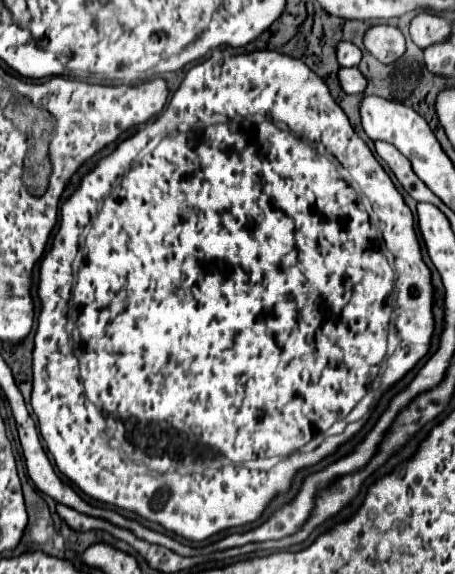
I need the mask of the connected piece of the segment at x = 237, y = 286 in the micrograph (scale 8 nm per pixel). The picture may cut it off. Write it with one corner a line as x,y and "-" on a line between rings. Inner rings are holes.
219,49
219,51
213,51
213,53
211,53
211,57
209,57
209,59
207,59
207,61
203,61
203,63
197,63
197,65
195,65
195,67
191,67
191,71
189,71
189,73
187,73
187,75
185,75
185,79
183,79
183,83
181,83
181,85
179,85
179,89
177,89
177,91
175,91
175,93
173,93
173,97
171,97
171,103
168,103
168,105
167,105
167,107
166,107
166,109
165,109
165,110
164,110
164,111
163,111
163,115
161,115
161,117
159,117
159,119
156,119
156,120
155,120
155,121
153,121
153,122
150,122
150,123
147,123
147,124
145,124
145,125
142,125
142,126
140,126
140,127
139,127
139,129
138,129
138,131
137,131
137,133
135,133
135,135
131,135
131,137
129,137
129,139
125,139
125,141
121,141
121,143
119,143
119,145
117,145
117,149
115,149
115,151
113,151
113,153
111,153
111,155
109,155
109,157
105,157
105,159
99,159
99,161
97,161
97,165
95,165
95,169
91,169
91,171
89,171
89,173
85,173
85,175
83,175
83,179
81,179
81,181
79,181
79,187
77,187
77,189
75,189
75,191
73,191
73,193
71,193
71,195
69,195
69,198
68,198
68,200
67,200
67,201
66,201
66,202
65,202
65,203
63,203
63,207
61,207
61,221
59,221
59,231
58,231
58,233
57,233
57,235
55,235
55,238
54,238
54,239
53,239
53,245
51,245
51,249
49,249
49,253
47,253
47,255
45,255
45,257
43,257
43,261
41,261
41,267
39,267
39,285
37,285
37,295
39,295
39,301
41,301
41,313
39,313
39,317
37,317
37,333
35,333
35,347
33,347
33,391
31,391
31,405
33,405
33,411
35,411
35,415
37,415
37,419
39,419
39,429
41,429
41,436
42,436
42,438
43,438
43,439
45,439
45,443
47,443
47,449
49,449
49,451
51,451
51,455
53,455
53,459
55,459
55,465
57,465
57,469
59,469
59,471
61,471
61,473
63,473
63,475
65,475
65,477
67,477
67,479
69,479
69,481
71,481
71,483
73,483
73,485
77,485
77,487
79,487
79,489
81,489
81,491
83,491
83,493
85,493
85,495
87,495
87,497
91,497
91,499
95,499
95,501
101,501
101,503
107,503
107,505
111,505
111,507
117,507
117,509
125,509
125,511
131,511
131,513
135,513
135,515
139,515
139,517
141,517
141,519
147,519
147,521
153,521
153,523
159,523
159,525
161,525
161,527
165,527
165,529
167,529
167,531
171,531
171,533
175,533
175,535
179,535
179,537
183,537
183,539
187,539
187,541
197,541
197,543
199,543
199,541
205,541
205,539
209,539
209,537
211,537
211,535
217,535
217,533
221,533
221,531
227,531
227,529
233,529
233,527
243,527
243,525
249,525
249,523
253,523
253,521
257,521
257,519
259,519
259,517
261,517
261,515
263,515
263,511
265,511
265,509
267,509
267,505
269,505
269,503
271,503
271,501
273,501
273,499
275,499
275,497
277,497
277,495
281,495
281,493
287,493
287,491
289,491
289,487
291,487
291,483
293,483
293,477
295,477
295,473
297,473
297,471
301,471
301,469
307,469
307,467
313,467
313,465
317,465
317,463
319,463
319,461
323,461
323,459
325,459
325,457
329,457
329,455
333,455
333,453
335,453
335,451
337,451
337,449
339,449
339,447
341,447
341,445
343,445
343,443
347,443
347,441
349,441
349,439
351,439
351,438
352,438
352,437
354,437
354,436
355,436
355,433
359,433
359,431
360,431
360,430
361,430
361,429
362,429
362,427
363,427
363,425
364,425
364,424
365,424
365,422
366,422
366,420
359,420
359,421
356,421
356,422
352,422
352,423
349,423
349,424
348,424
348,425
347,425
347,426
346,426
346,427
345,427
345,429
344,429
344,431
343,431
343,432
342,432
342,433
341,433
341,434
338,434
338,435
335,435
335,437
329,437
329,441
323,441
323,440
324,440
324,438
325,438
325,436
326,436
326,434
324,434
324,432
323,432
323,431
327,431
327,429
329,429
329,427
331,427
331,425
333,425
333,423
337,423
337,421
341,421
341,419
345,419
345,417
347,417
347,415
349,415
349,413
351,413
351,409
353,409
353,407
355,407
355,405
357,405
357,403
359,403
359,401
361,401
361,399
363,399
363,397
365,397
365,393
367,393
367,387
369,387
369,385
371,385
371,383
373,383
373,381
375,381
375,379
377,379
377,377
379,377
379,365
381,365
381,361
383,361
383,359
385,359
385,355
387,355
387,327
389,327
389,319
391,319
391,313
387,313
387,299
389,299
389,295
391,295
391,291
393,291
393,285
397,285
397,289
399,289
399,307
397,307
397,323
395,323
395,327
397,327
397,333
399,333
399,339
401,339
401,343
399,343
399,347
397,347
397,349
395,349
395,353
393,353
393,355
391,355
391,357
387,357
387,361
385,361
385,371
383,371
383,377
380,377
380,380
381,380
381,381
383,381
383,389
385,389
385,391
387,391
387,389
391,389
391,387
393,387
393,385
395,385
395,383
399,383
399,381
401,381
401,379
403,379
403,377
405,377
405,375
407,375
407,373
409,373
409,371
411,371
411,369
413,369
413,367
415,367
415,365
417,365
417,363
419,363
419,361
421,361
421,359
423,359
423,357
425,357
425,355
427,355
427,353
429,353
429,349
431,349
431,339
433,339
433,331
435,331
435,319
433,319
433,283
431,283
431,271
429,271
429,267
427,267
427,265
425,265
425,261
423,261
423,255
421,255
421,245
419,245
419,241
417,241
417,235
415,235
415,229
413,229
413,213
411,213
411,209
409,209
409,207
407,207
407,203
405,203
405,201
403,201
403,195
401,195
401,193
399,193
399,191
397,191
397,187
395,187
395,185
393,185
393,181
391,181
391,177
389,177
389,175
387,175
387,173
385,173
385,171
383,171
383,167
381,167
381,165
379,165
379,161
377,161
377,159
375,159
375,157
373,157
373,153
371,153
371,149
369,149
369,147
367,147
367,145
365,145
365,141
363,141
363,139
361,139
361,137
357,137
357,133
355,133
355,131
353,131
353,127
351,127
351,123
349,123
349,119
347,119
347,115
345,115
345,113
343,113
343,109
341,109
341,107
339,107
339,105
337,105
337,103
335,103
335,101
333,101
333,97
331,97
331,93
329,93
329,87
327,87
327,85
325,85
325,83
323,83
323,81
321,81
321,77
317,77
317,75
315,75
315,73
313,73
313,71
311,71
311,69
309,69
309,67
307,67
307,65
305,65
305,63
301,63
301,61
297,61
297,59
293,59
293,57
287,57
287,55
281,55
281,53
277,53
277,51
253,51
253,53
241,53
241,55
235,55
235,53
231,53
231,51
227,51
227,49
-
255,113
261,113
261,115
263,115
263,117
265,117
265,121
263,121
263,123
253,123
253,121
251,121
251,119
247,119
247,115
255,115
-
275,123
281,123
281,125
287,125
287,127
289,127
289,129
291,129
291,131
289,131
289,129
287,129
287,131
285,131
285,129
279,129
279,127
277,127
277,125
275,125
-
307,141
321,141
321,143
323,143
323,145
325,145
325,149
327,149
327,151
329,151
329,153
331,153
331,155
333,155
333,157
335,157
335,159
337,159
337,161
339,161
339,166
340,166
340,163
341,163
341,165
343,165
343,167
345,167
345,168
342,168
342,167
339,167
339,168
338,168
338,169
337,169
337,165
335,165
335,163
333,163
333,161
329,161
329,159
327,159
327,157
325,157
325,155
321,155
321,153
319,153
319,151
317,151
317,149
315,149
315,147
313,147
313,145
309,145
309,143
307,143
-
357,185
359,185
359,187
361,187
361,191
363,191
363,193
365,193
365,197
367,197
367,199
369,199
369,203
371,203
371,205
373,205
373,211
375,211
375,213
377,213
377,215
379,215
379,221
381,221
381,229
383,229
383,239
385,239
385,243
387,243
387,249
389,249
389,251
391,251
391,253
393,253
393,255
395,255
395,271
397,271
397,283
395,283
395,277
393,277
393,271
391,271
391,265
389,265
389,263
387,263
387,259
385,259
385,255
383,255
383,251
381,251
381,243
375,243
375,227
377,227
377,225
375,225
375,223
373,223
373,221
371,221
371,217
369,217
369,215
367,215
367,209
365,209
365,205
363,205
363,193
361,193
361,191
359,191
359,187
357,187
-
89,224
91,224
91,229
89,229
89,233
87,233
87,237
85,237
85,243
83,243
83,263
81,263
81,267
79,267
79,273
77,273
77,281
75,281
75,277
74,277
74,274
73,274
73,269
72,269
72,265
71,265
71,262
73,262
73,261
74,261
74,259
75,259
75,257
76,257
76,255
77,255
77,253
78,253
78,247
79,247
79,235
81,235
81,234
82,234
82,233
83,233
83,229
85,229
85,227
87,227
87,225
89,225
-
69,301
71,301
71,303
73,303
73,309
75,309
75,311
77,311
77,317
75,317
75,323
73,323
73,331
71,331
71,343
69,343
69,335
67,335
67,331
65,331
65,325
67,325
67,311
69,311
-
106,417
115,417
115,418
113,418
113,419
119,419
119,421
121,421
121,423
123,423
123,425
125,425
125,431
127,431
127,433
125,433
125,438
124,438
124,439
123,439
123,440
117,440
117,439
115,439
115,438
111,438
111,439
114,439
114,440
116,440
116,441
118,441
118,442
124,442
124,441
125,441
125,450
123,450
123,453
126,453
126,456
121,456
121,457
122,457
122,458
124,458
124,459
125,459
125,458
127,458
127,457
129,457
129,455
131,455
131,453
132,453
132,450
133,450
133,448
131,448
131,445
132,445
132,446
133,446
133,447
135,447
135,449
139,449
139,451
141,451
141,453
145,453
145,455
146,455
146,457
145,457
145,462
144,462
144,464
145,464
145,466
146,466
146,468
147,468
147,469
148,469
148,472
149,472
149,473
150,473
150,474
151,474
151,475
149,475
149,473
147,473
147,471
145,471
145,469
141,469
141,467
137,467
137,465
135,465
135,463
127,463
127,461
123,461
123,459
117,459
117,451
115,451
115,449
113,449
113,447
111,447
111,445
109,445
109,439
107,439
107,435
105,435
105,433
102,433
102,432
105,432
105,431
106,431
106,420
107,420
107,418
106,418
-
171,423
179,423
179,427
187,427
187,423
195,423
195,433
193,433
193,431
191,431
191,429
177,429
177,427
173,427
173,425
171,425
-
185,457
187,457
187,459
193,459
193,461
194,461
194,468
195,468
195,469
197,469
197,470
203,470
203,471
205,471
205,472
206,472
206,473
205,473
205,475
189,475
189,460
183,460
183,459
185,459
-
274,457
277,457
277,458
278,458
278,457
283,457
283,459
281,459
281,461
279,461
279,463
277,463
277,465
275,465
275,467
273,467
273,466
270,466
270,465
272,465
272,463
275,463
275,462
273,462
273,459
274,459
-
228,464
232,464
232,465
236,465
236,466
237,466
237,465
244,465
244,466
245,466
245,467
247,467
247,468
250,468
250,469
251,469
251,470
259,470
259,471
249,471
249,469
247,469
247,471
217,471
217,470
218,470
218,469
222,469
222,468
223,468
223,467
224,467
224,466
225,466
225,465
228,465

